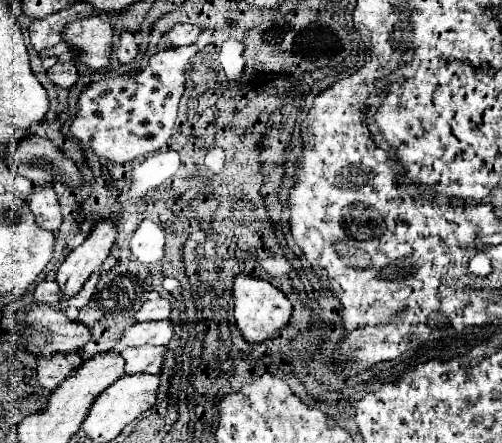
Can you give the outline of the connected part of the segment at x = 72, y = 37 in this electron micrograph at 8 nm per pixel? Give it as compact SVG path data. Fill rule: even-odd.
M82 18L62 28L62 40L78 54L78 60L88 70L108 70L110 54L114 50L114 28L104 18Z

